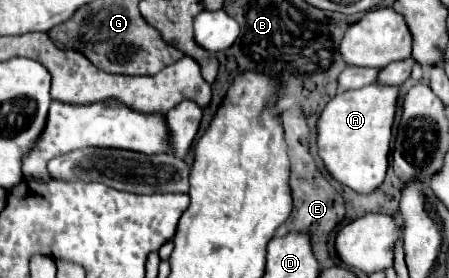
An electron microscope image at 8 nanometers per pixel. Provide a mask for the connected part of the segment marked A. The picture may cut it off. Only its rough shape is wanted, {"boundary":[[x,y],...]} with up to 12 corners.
{"boundary":[[399,88],[337,94],[317,122],[333,178],[385,180]]}

